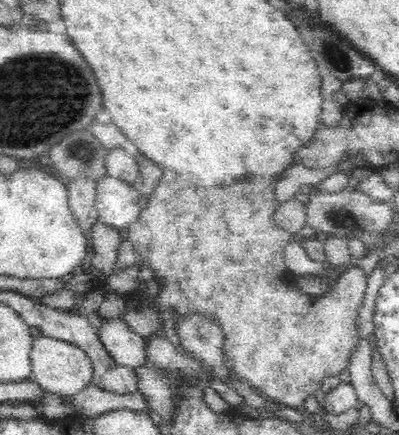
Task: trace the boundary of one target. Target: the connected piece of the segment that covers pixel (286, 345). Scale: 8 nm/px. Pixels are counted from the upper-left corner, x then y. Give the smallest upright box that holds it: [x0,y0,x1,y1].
[127,169,369,411]

